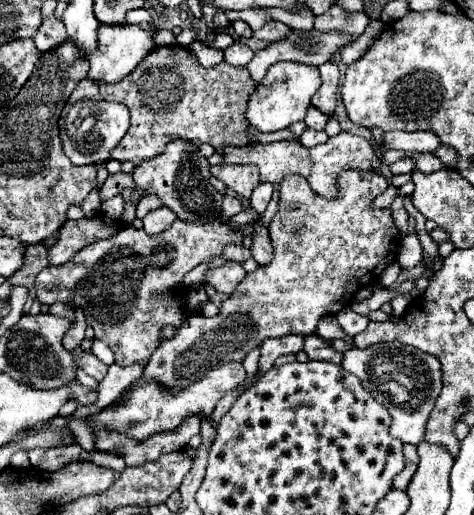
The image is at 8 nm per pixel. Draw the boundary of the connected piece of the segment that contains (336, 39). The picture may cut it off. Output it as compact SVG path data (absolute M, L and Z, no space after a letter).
M294 30L280 42L260 50L254 54L252 62L246 66L252 80L258 84L264 80L266 70L280 62L280 60L292 60L292 62L304 62L310 66L320 66L330 60L330 56L352 42L352 38L346 38L338 32L318 32L318 30Z

